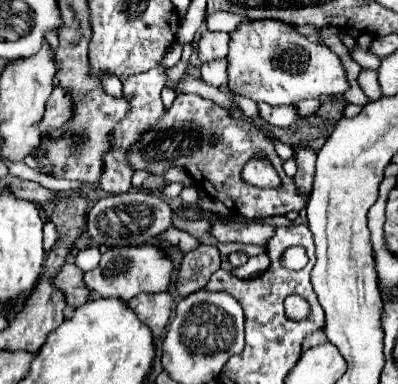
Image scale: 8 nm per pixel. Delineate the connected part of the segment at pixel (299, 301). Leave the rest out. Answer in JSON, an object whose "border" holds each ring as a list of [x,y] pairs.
{"border":[[[289,296],[285,300],[285,314],[292,320],[302,320],[309,316],[309,302],[301,296]]]}

